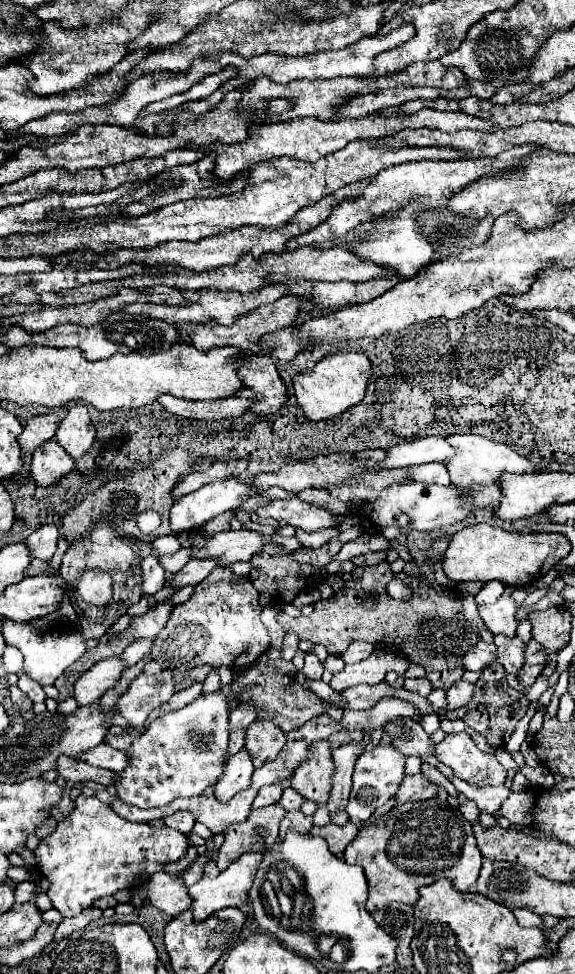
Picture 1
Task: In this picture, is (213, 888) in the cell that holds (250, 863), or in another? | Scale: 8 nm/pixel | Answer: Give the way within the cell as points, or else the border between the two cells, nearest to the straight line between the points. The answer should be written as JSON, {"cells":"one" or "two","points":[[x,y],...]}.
{"cells":"one","points":[[233,875]]}

